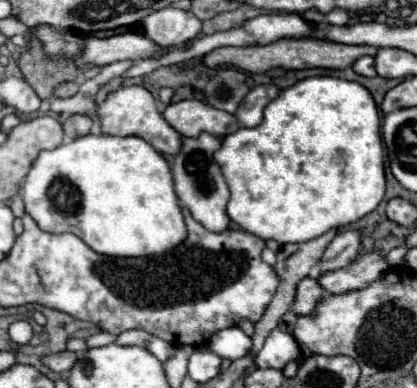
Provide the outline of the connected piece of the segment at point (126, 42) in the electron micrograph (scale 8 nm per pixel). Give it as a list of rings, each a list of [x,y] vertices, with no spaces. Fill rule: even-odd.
[[[126,31],[106,39],[88,37],[80,61],[92,63],[92,65],[108,65],[108,63],[126,61],[126,59],[140,61],[150,57],[160,57],[160,47],[154,45],[154,41],[150,41],[144,35]]]

